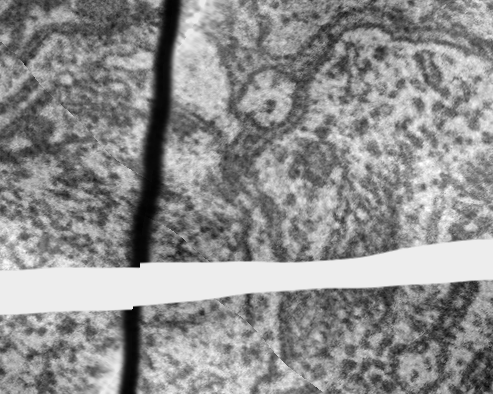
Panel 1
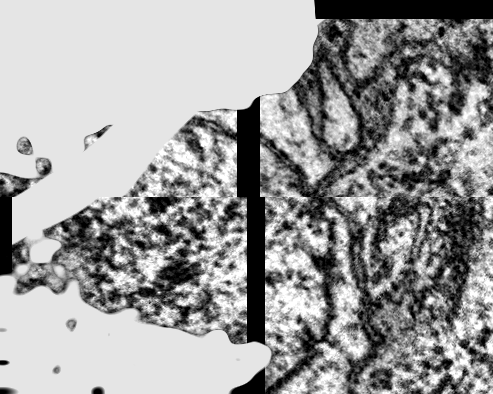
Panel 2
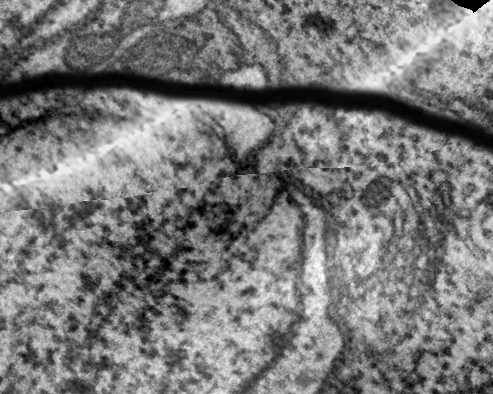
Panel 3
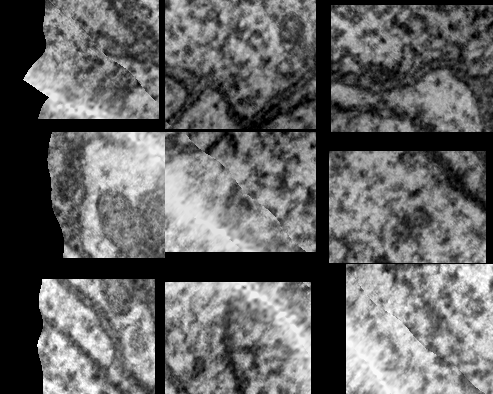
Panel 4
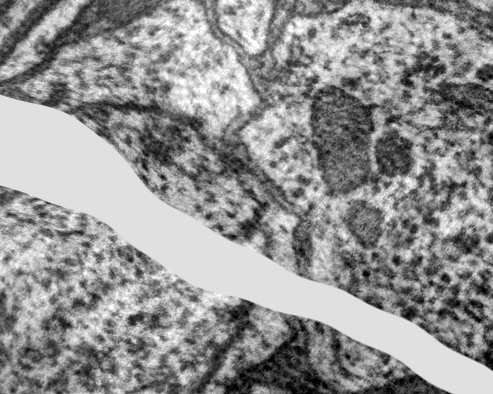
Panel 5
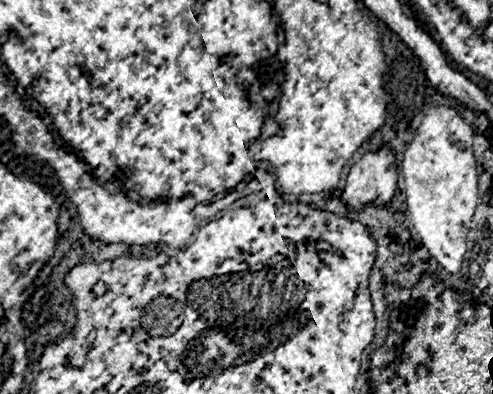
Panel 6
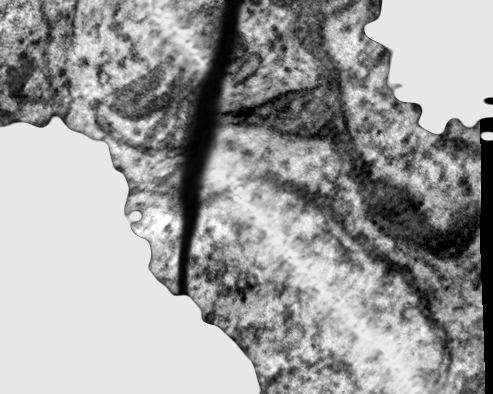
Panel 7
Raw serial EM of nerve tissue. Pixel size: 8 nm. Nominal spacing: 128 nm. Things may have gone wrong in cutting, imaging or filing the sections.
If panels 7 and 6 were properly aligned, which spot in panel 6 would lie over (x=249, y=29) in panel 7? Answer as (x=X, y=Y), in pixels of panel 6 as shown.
(x=145, y=330)

